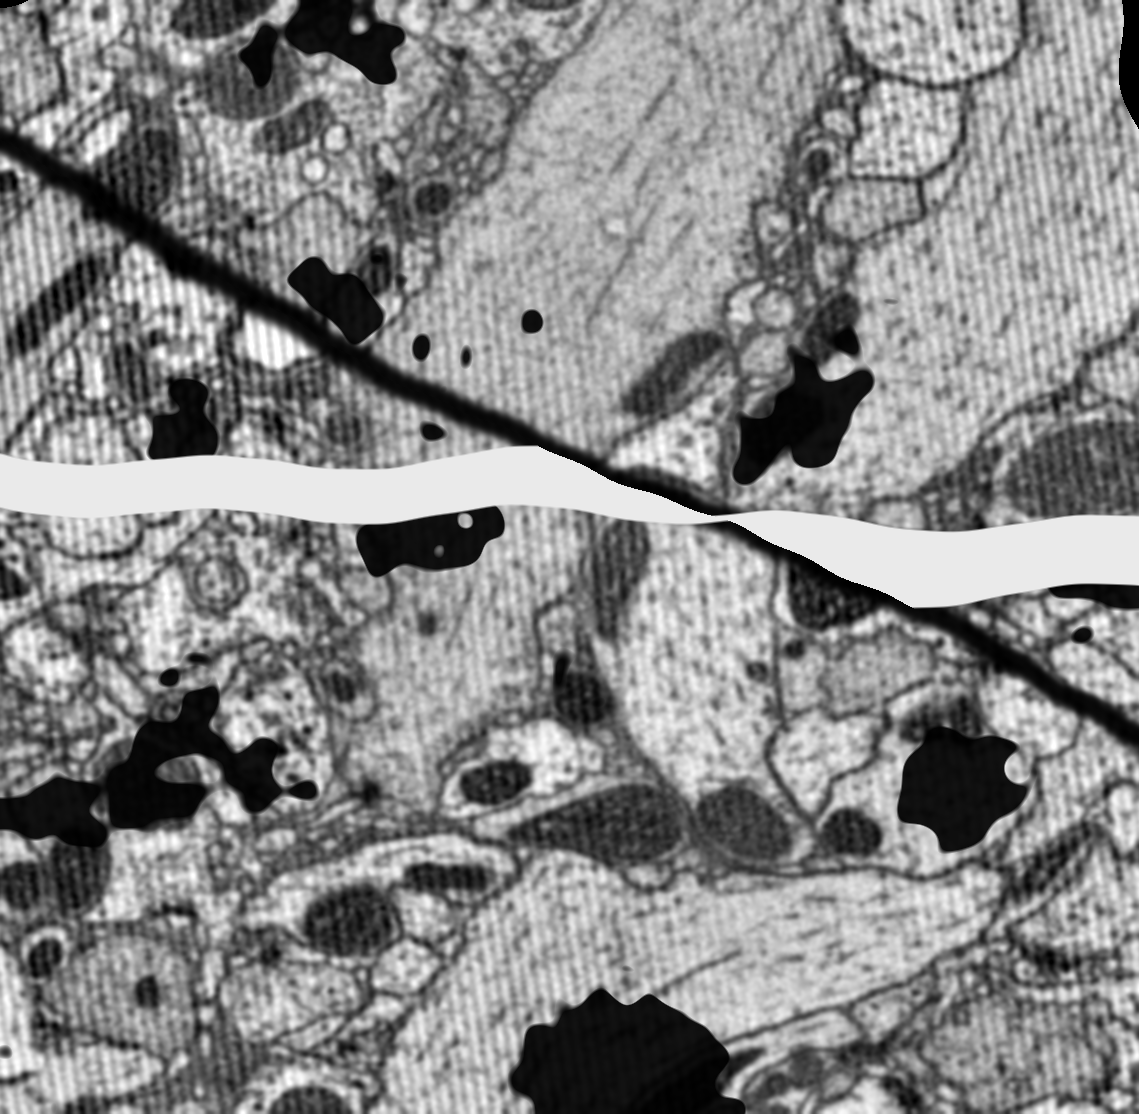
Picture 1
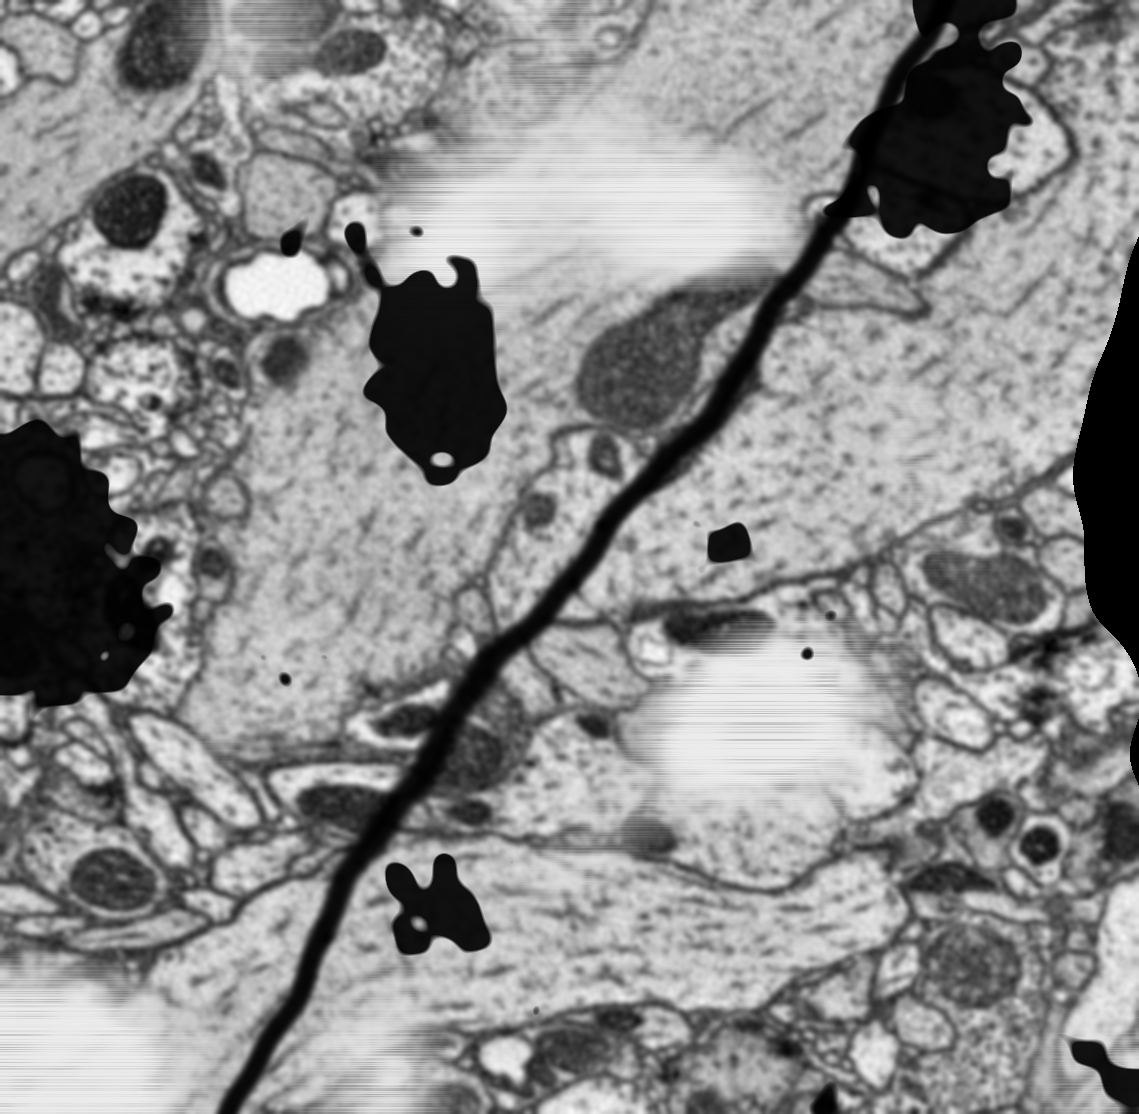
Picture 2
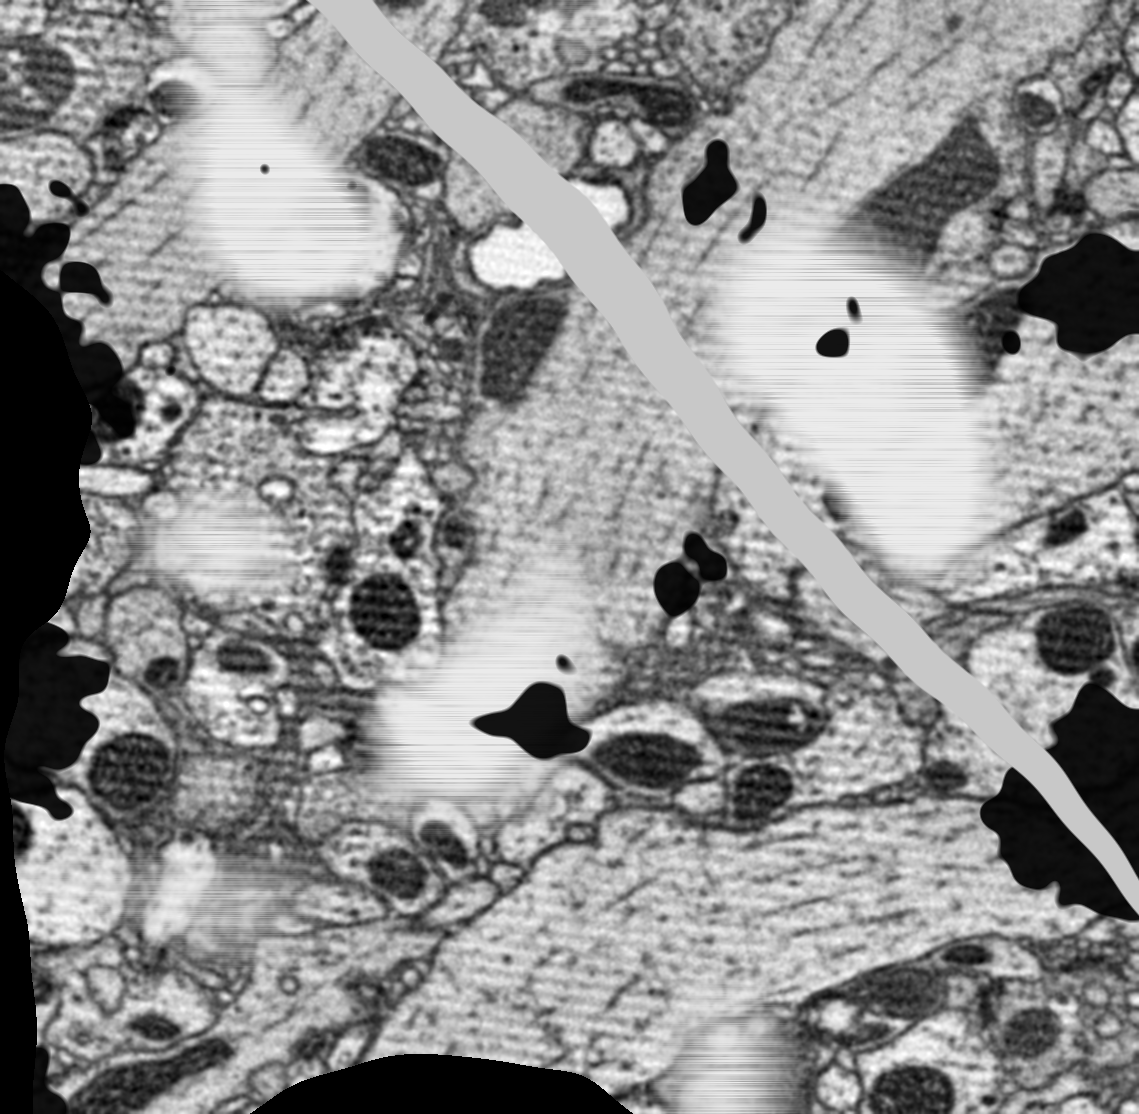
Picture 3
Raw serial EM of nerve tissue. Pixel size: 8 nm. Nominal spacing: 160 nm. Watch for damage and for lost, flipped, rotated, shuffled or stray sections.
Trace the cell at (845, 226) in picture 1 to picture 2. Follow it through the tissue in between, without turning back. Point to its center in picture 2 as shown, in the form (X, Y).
(838, 277)

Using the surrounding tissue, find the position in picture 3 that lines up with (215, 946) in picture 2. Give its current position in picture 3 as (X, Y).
(493, 919)

